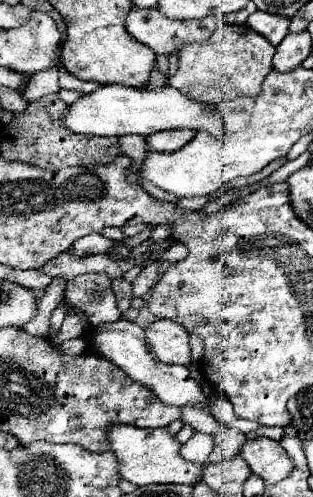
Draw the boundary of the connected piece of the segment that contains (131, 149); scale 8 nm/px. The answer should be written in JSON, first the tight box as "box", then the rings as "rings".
{"box":[120,135,148,167],"rings":[[[126,135],[126,137],[120,139],[120,147],[122,147],[124,155],[134,159],[136,167],[142,167],[142,161],[148,157],[148,147],[146,147],[146,139],[144,137]]]}

